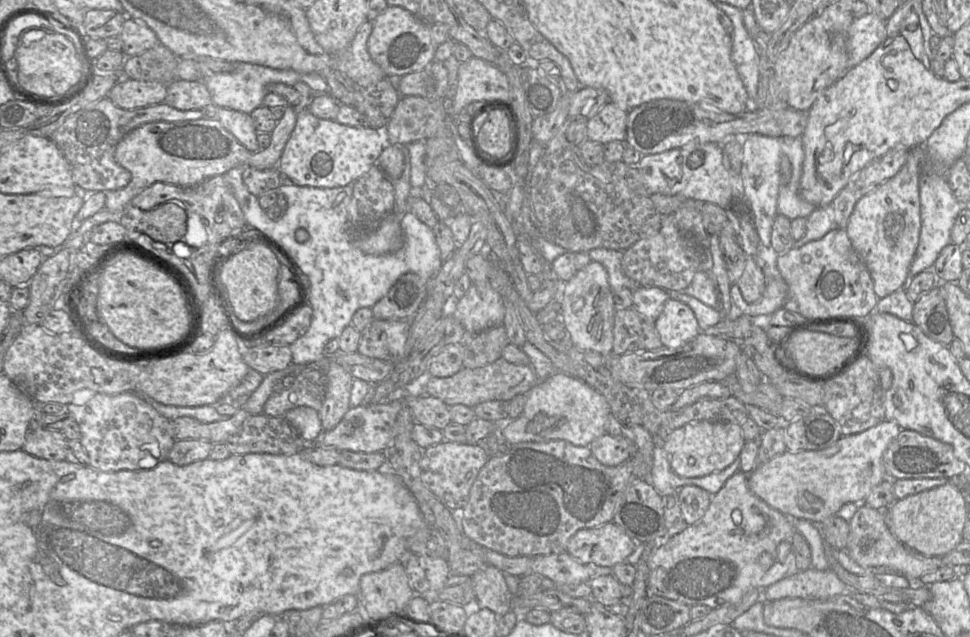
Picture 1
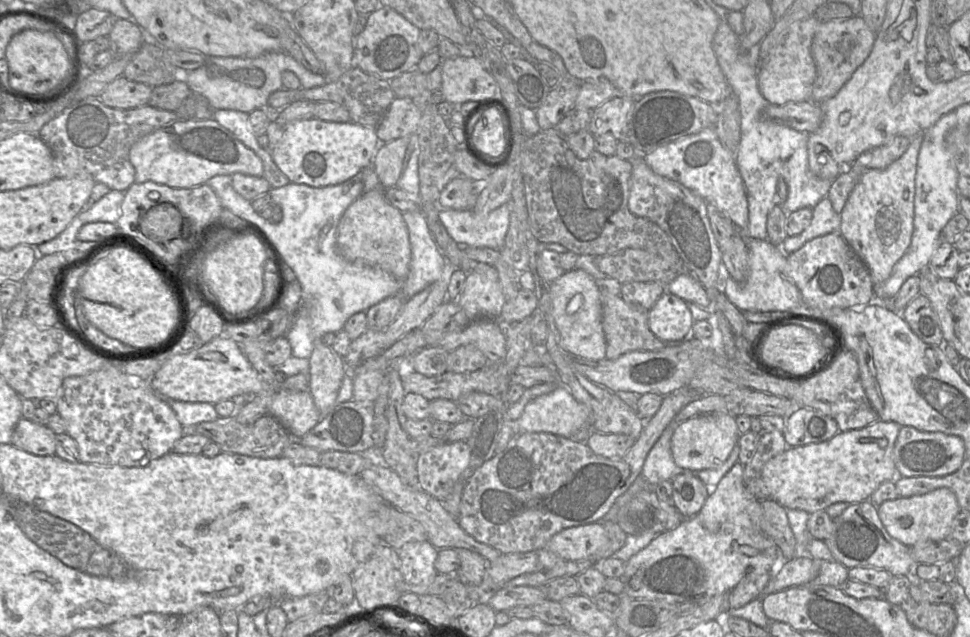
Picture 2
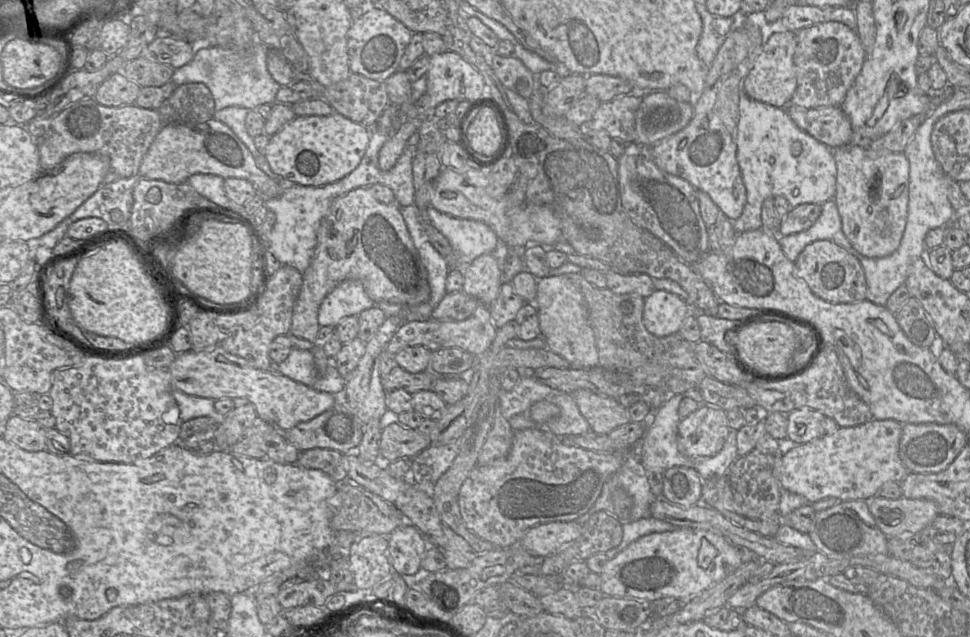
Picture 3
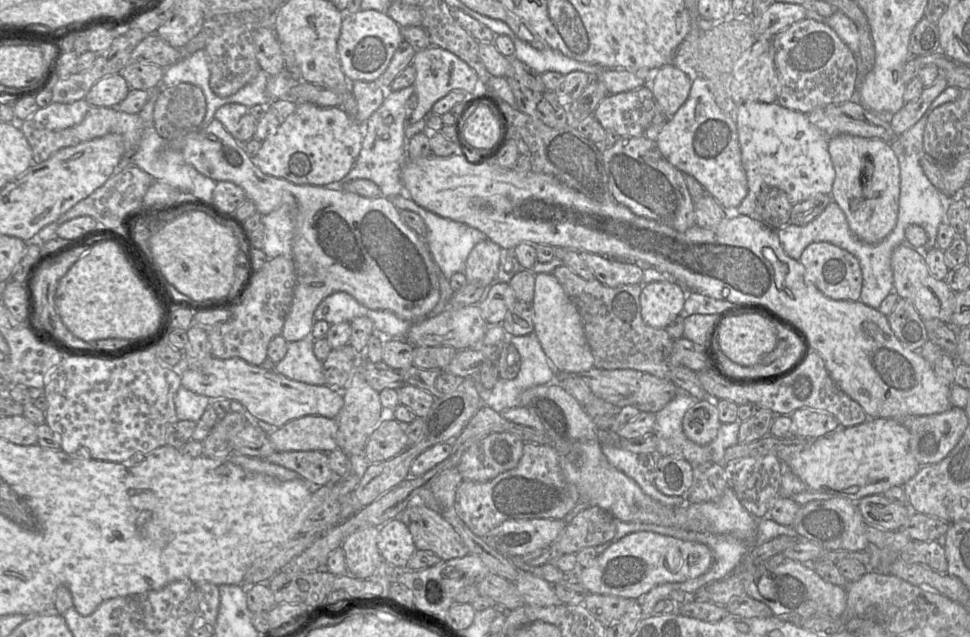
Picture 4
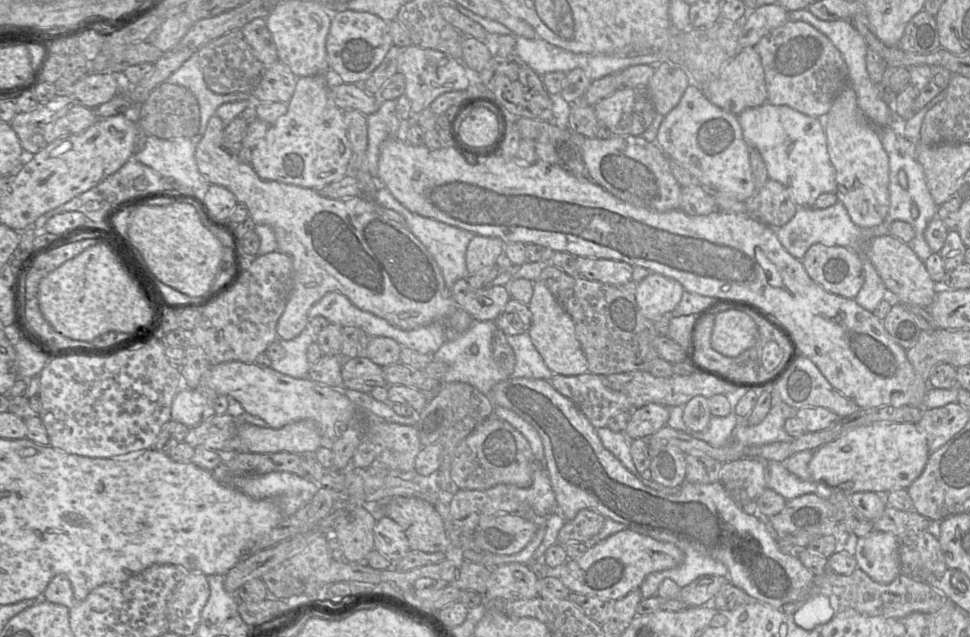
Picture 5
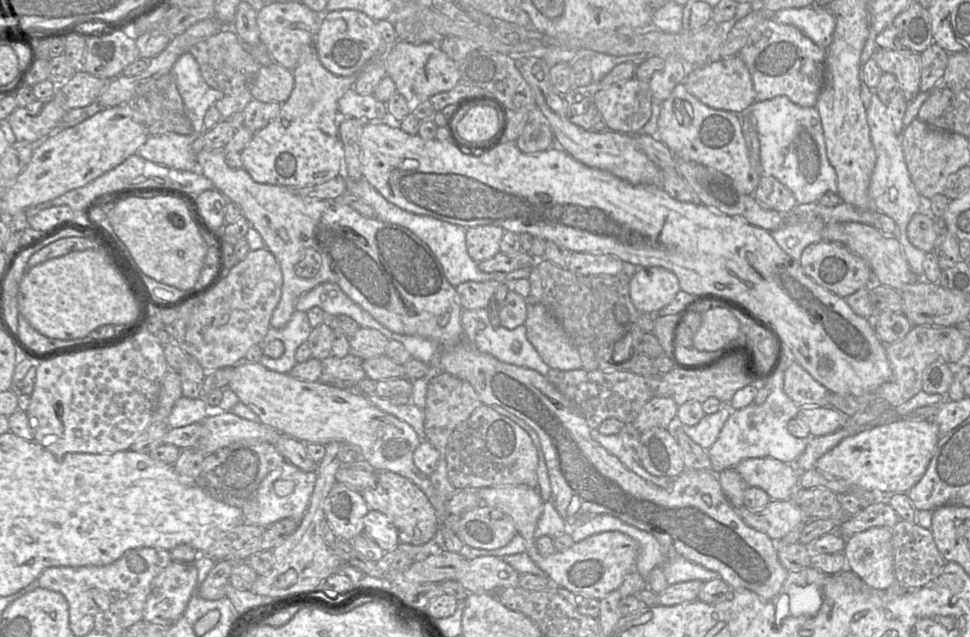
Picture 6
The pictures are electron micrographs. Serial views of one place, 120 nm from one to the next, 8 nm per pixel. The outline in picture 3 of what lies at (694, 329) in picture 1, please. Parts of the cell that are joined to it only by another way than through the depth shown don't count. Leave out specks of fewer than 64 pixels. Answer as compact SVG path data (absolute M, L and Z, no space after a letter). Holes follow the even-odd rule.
M655 290L645 298L643 322L651 334L666 337L678 333L690 313L691 305L678 295Z

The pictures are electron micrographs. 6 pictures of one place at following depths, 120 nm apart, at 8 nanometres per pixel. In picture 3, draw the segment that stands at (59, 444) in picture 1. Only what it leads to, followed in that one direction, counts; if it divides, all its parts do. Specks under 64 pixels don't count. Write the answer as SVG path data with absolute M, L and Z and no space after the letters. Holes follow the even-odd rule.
M13 414L3 434L3 439L23 450L38 452L46 450L47 430L36 420L24 419Z

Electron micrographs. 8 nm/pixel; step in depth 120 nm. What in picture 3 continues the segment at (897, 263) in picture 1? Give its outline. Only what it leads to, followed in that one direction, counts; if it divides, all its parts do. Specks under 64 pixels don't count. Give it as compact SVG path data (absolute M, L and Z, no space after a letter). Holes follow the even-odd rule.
M857 144L833 149L837 179L834 201L842 231L863 256L881 258L900 245L908 214L909 161L904 152L875 151Z

